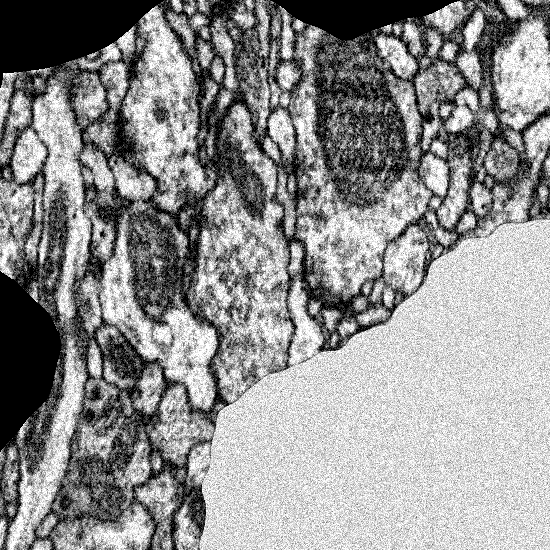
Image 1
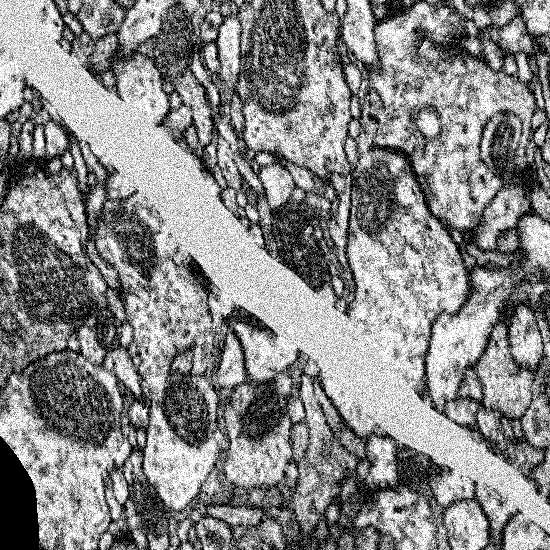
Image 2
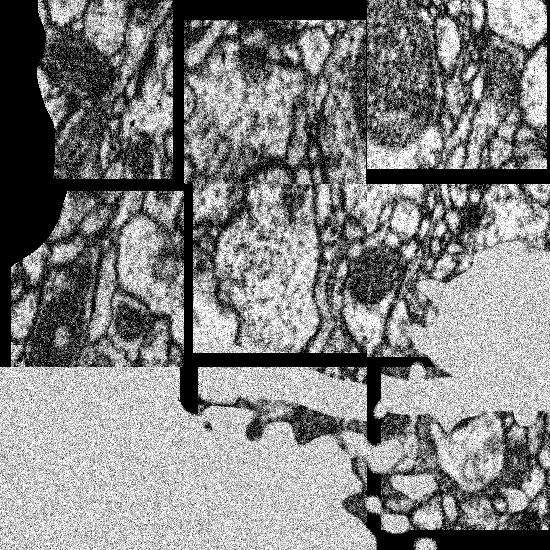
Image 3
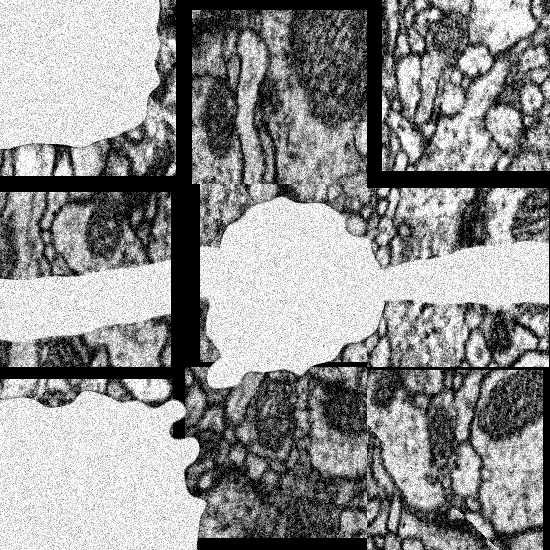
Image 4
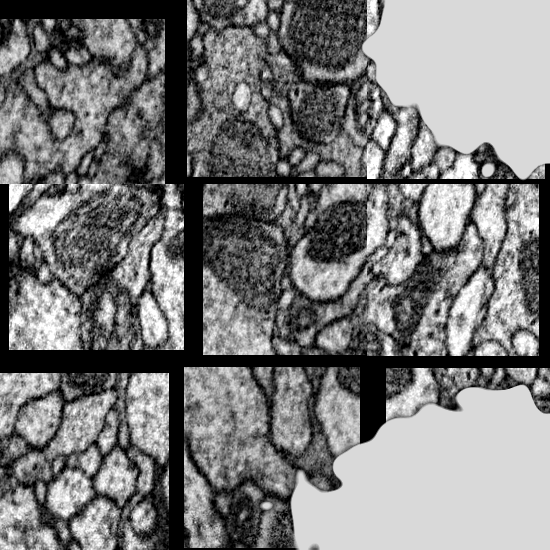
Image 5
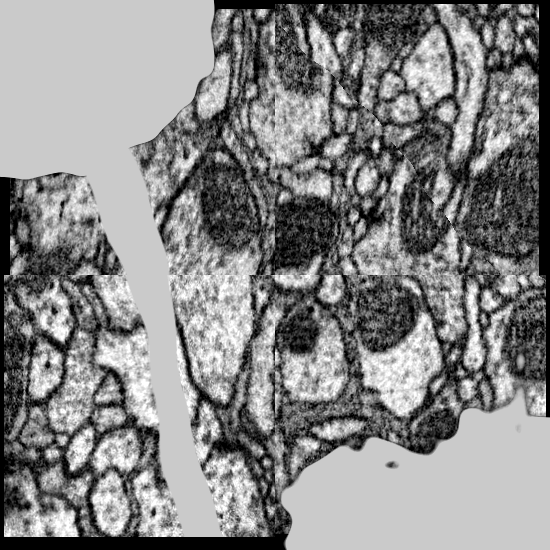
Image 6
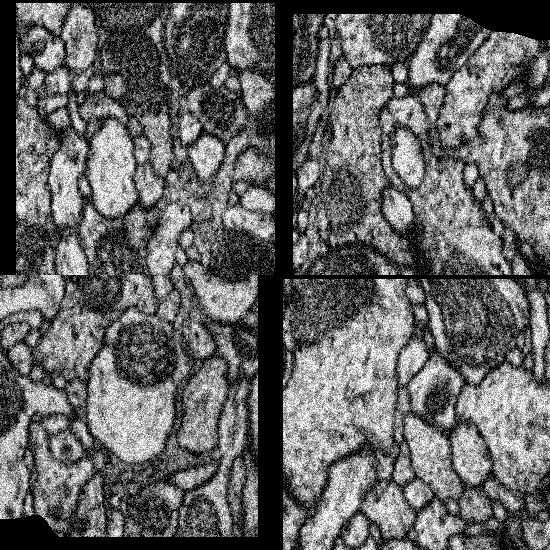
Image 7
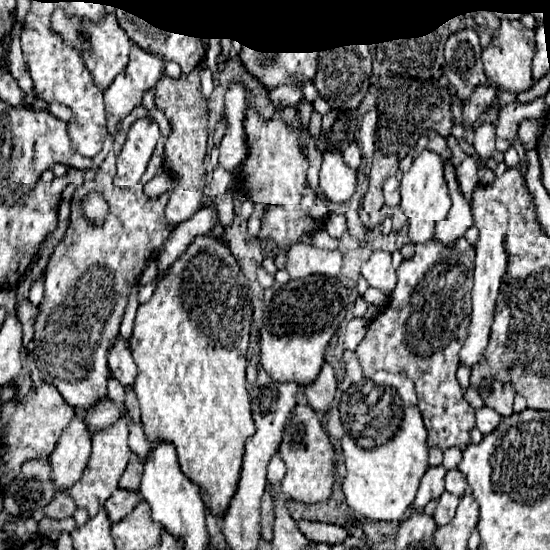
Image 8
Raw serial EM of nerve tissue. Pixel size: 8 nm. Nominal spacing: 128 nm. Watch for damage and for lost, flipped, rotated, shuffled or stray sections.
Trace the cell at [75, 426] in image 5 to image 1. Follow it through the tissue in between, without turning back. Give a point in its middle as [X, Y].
[176, 427]

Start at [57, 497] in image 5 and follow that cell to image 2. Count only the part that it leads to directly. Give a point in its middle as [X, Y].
[487, 422]

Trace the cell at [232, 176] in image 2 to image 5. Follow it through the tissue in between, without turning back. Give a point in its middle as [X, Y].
[400, 262]

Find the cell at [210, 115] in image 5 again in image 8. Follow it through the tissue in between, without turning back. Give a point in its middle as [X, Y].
[182, 100]

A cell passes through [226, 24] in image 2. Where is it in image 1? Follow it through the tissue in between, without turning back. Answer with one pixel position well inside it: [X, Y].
[389, 47]

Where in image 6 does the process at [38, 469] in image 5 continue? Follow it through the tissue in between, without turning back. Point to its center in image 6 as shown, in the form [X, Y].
[36, 433]

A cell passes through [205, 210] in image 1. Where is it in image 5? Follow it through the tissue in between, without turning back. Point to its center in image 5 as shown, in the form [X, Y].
[222, 277]

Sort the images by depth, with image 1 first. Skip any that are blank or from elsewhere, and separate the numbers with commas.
1, 4, 3, 2, 6, 8, 7, 5

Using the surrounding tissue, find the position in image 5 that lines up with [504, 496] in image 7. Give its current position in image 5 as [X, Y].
[6, 438]

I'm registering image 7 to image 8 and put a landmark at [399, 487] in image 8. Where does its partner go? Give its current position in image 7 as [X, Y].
[108, 427]

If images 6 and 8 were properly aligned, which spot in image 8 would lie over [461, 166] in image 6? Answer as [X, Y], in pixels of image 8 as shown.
[492, 283]

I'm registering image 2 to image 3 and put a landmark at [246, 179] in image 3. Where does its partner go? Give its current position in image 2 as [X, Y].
[407, 142]

